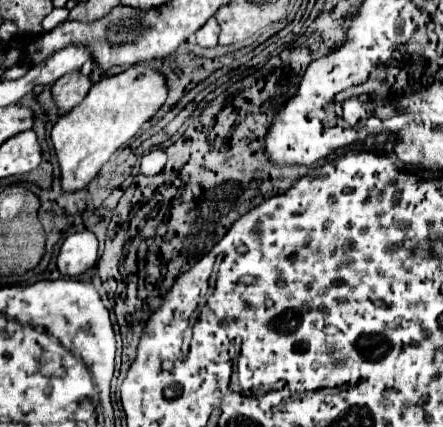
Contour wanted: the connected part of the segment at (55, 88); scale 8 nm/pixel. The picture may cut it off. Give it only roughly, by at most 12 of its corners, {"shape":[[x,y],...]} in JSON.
{"shape":[[71,72],[51,86],[59,110],[69,112],[87,96],[91,82]]}

